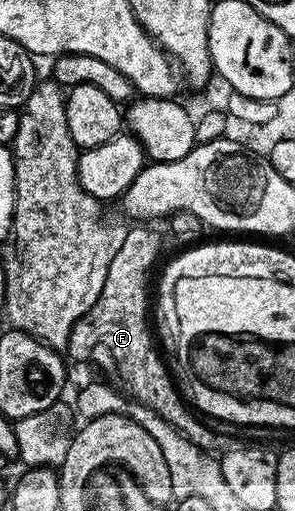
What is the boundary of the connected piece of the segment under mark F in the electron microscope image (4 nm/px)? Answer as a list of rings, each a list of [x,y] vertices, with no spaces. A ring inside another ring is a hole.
[[[135,225],[128,230],[121,249],[117,249],[117,257],[113,257],[109,265],[105,289],[101,289],[97,305],[93,305],[93,309],[89,309],[85,317],[76,321],[66,350],[72,351],[77,358],[88,359],[101,370],[116,375],[123,382],[122,390],[132,400],[153,409],[155,414],[159,414],[201,450],[208,453],[231,451],[236,448],[237,440],[231,435],[218,435],[213,428],[202,423],[204,420],[185,402],[177,383],[175,388],[175,383],[151,340],[151,331],[147,328],[147,271],[154,269],[155,262],[159,259],[159,250],[163,247],[162,237],[151,227],[154,226]]]

